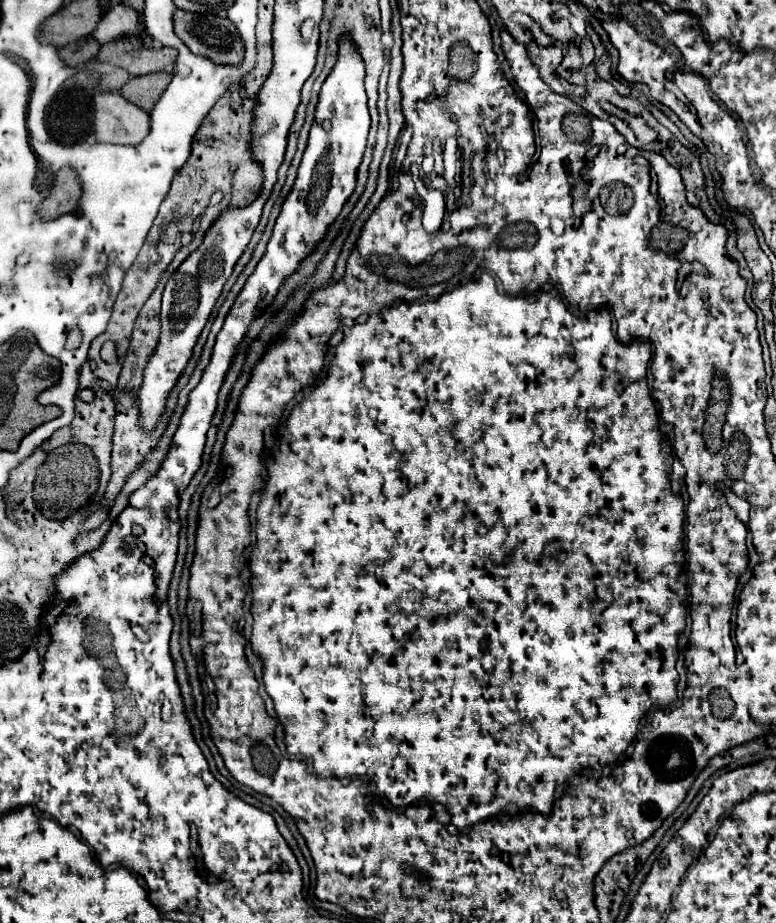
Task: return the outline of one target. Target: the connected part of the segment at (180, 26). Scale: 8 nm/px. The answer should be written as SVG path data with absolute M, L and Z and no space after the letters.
M178 9L174 13L174 33L192 53L216 63L238 63L242 59L242 41L226 17Z

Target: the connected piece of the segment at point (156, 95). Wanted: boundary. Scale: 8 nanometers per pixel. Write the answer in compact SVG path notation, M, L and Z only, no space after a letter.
M158 71L158 73L152 73L152 75L132 77L120 89L120 93L122 93L124 99L132 101L136 107L150 113L154 103L160 99L160 95L170 85L170 79L172 79L172 73L168 73L168 71Z

